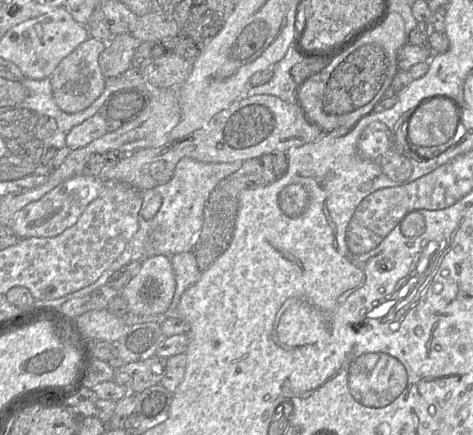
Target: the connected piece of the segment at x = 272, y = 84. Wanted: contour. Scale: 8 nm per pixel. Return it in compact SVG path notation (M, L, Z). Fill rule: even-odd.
M290 45L285 56L273 66L270 66L273 67L271 80L261 86L252 86L247 82L242 91L242 98L240 99L267 94L276 96L286 102L294 103L294 96L300 88L300 83L296 84L290 74L290 70L302 59L303 58L296 52L295 47Z

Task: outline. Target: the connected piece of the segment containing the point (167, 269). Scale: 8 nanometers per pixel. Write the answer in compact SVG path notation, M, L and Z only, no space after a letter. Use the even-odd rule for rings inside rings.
M155 255L142 261L138 273L124 286L121 296L128 311L137 315L165 313L176 288L170 256Z

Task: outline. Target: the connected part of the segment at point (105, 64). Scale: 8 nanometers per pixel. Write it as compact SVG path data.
M131 33L114 35L98 58L104 77L122 76L132 66L133 55L140 43Z

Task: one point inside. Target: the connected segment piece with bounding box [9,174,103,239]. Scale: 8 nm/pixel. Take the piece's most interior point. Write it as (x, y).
(60, 208)

